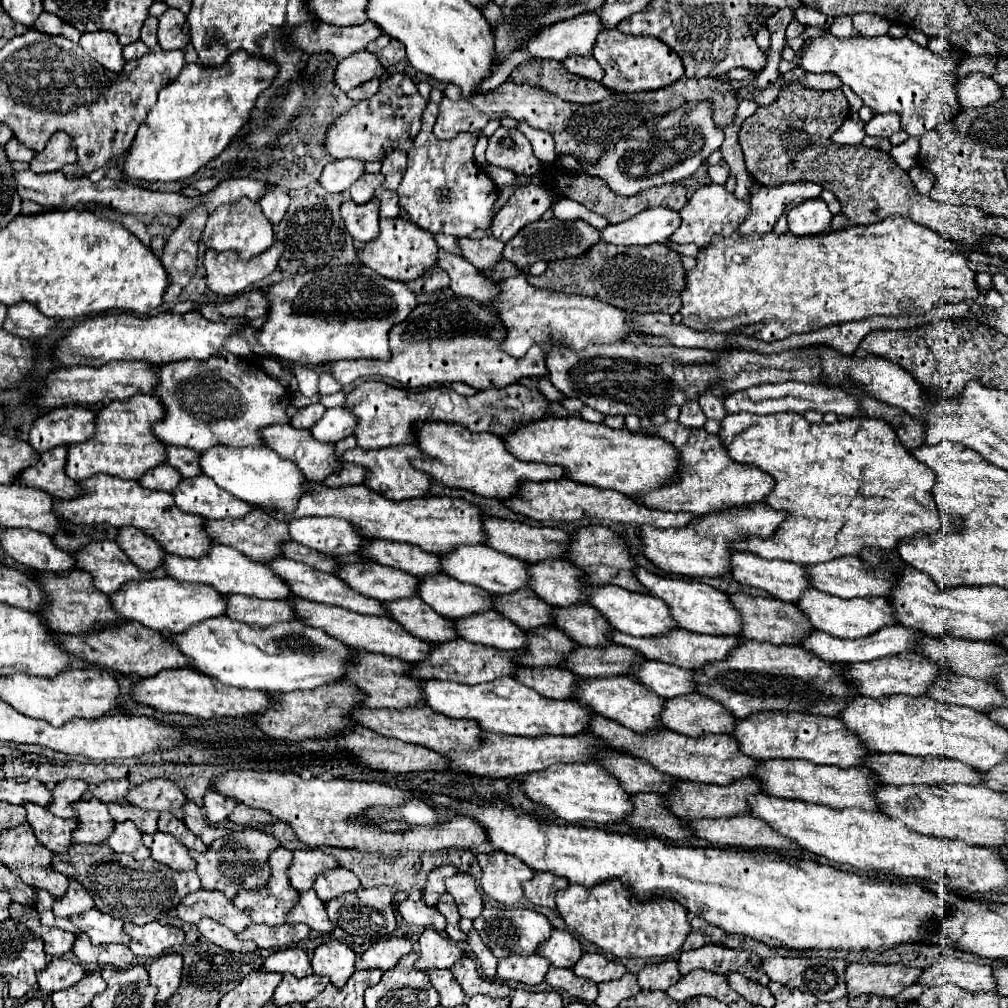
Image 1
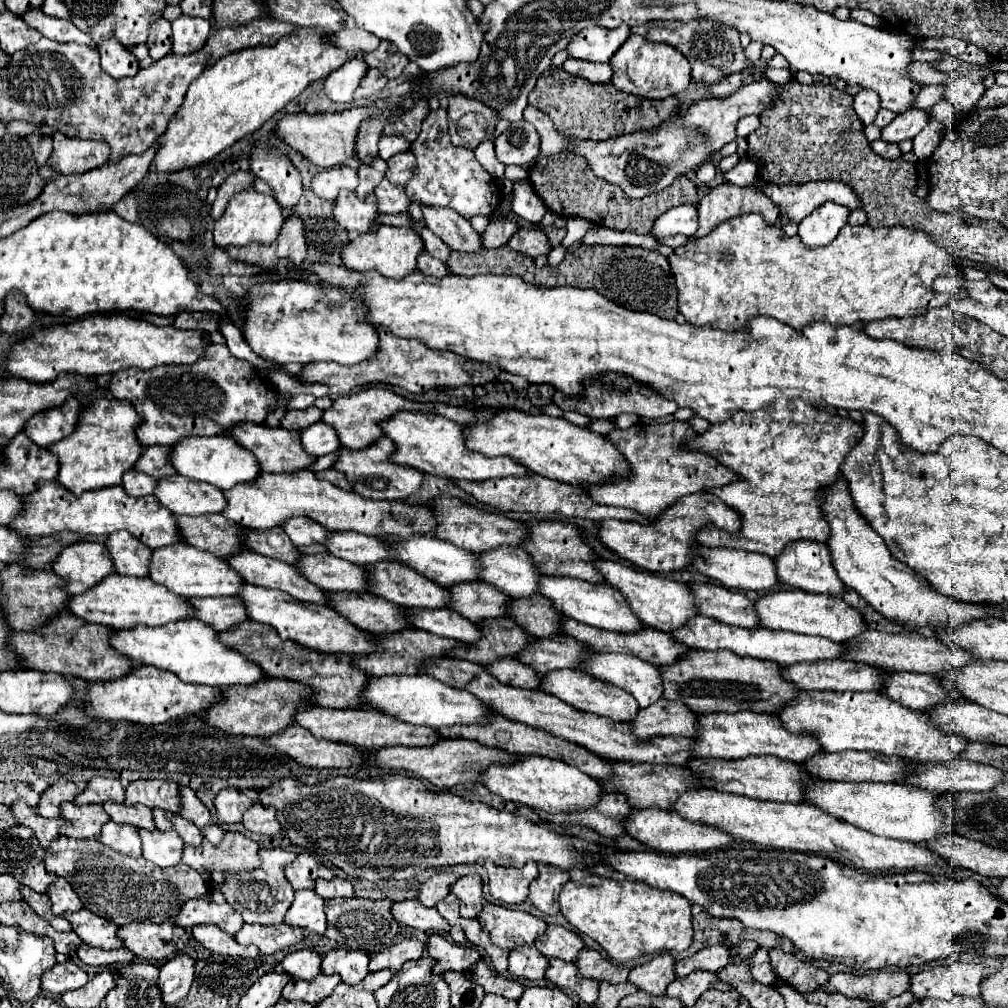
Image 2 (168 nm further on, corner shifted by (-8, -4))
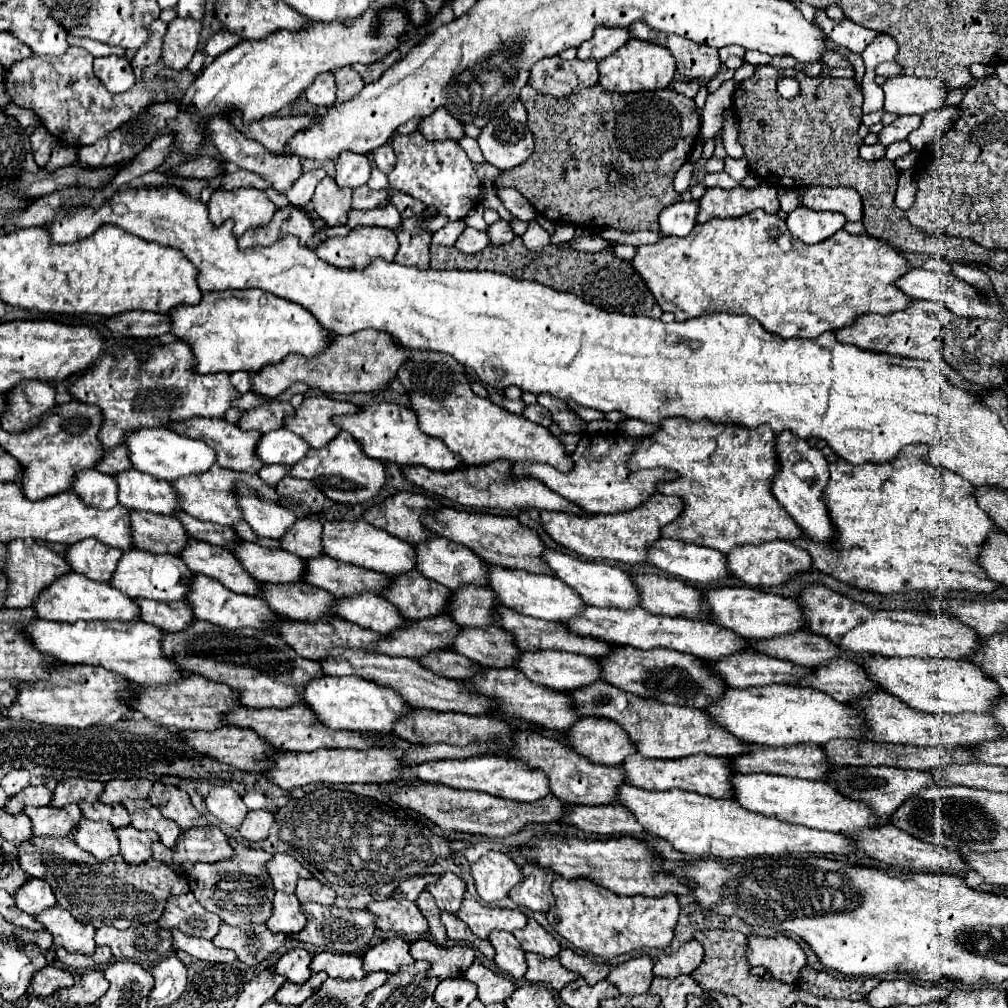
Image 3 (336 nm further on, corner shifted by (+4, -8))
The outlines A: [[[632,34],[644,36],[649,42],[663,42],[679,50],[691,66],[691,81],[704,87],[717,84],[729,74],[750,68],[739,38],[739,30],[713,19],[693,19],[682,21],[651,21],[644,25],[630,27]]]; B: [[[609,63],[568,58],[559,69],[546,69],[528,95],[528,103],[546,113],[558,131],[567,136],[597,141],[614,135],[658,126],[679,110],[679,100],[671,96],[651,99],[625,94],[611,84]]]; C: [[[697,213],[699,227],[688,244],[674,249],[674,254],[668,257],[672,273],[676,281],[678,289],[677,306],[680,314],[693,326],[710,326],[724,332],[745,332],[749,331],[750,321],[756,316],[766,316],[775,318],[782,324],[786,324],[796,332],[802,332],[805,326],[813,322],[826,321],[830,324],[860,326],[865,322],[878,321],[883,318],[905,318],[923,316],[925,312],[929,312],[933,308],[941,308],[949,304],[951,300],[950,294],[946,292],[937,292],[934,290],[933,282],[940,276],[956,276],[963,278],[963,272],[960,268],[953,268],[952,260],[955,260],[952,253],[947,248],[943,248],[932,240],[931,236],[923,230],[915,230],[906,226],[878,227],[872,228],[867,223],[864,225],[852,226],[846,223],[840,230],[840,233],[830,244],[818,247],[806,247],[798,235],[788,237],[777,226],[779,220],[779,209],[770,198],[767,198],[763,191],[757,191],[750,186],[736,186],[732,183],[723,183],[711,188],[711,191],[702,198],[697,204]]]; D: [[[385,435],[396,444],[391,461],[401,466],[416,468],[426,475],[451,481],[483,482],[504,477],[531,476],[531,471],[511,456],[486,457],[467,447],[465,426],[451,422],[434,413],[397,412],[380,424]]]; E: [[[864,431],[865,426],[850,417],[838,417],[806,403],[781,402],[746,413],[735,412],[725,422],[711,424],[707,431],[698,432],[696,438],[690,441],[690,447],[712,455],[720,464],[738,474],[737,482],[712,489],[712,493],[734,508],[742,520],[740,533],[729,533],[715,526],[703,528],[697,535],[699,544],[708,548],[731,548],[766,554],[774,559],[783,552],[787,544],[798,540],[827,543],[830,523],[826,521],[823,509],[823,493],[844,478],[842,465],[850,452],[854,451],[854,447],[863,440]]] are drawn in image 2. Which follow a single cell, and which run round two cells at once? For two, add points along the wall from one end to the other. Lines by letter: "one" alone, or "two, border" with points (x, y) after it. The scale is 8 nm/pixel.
A: one
B: two, border (561, 68), (592, 82), (610, 83)
C: two, border (776, 225), (767, 224), (757, 212), (742, 213), (722, 221), (705, 235), (691, 239)
D: one
E: one

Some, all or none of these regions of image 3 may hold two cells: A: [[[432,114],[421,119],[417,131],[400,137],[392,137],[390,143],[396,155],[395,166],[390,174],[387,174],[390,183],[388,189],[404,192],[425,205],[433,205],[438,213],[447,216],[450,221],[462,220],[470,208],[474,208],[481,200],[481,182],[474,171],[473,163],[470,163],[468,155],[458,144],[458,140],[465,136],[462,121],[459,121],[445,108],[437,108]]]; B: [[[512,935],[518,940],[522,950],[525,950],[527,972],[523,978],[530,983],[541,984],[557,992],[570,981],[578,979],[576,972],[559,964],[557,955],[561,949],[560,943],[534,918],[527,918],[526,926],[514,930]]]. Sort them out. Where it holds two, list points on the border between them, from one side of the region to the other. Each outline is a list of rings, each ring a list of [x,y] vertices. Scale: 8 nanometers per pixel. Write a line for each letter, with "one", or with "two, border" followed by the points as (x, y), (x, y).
A: two, border (418, 130), (420, 134), (429, 140), (453, 139), (456, 141)
B: two, border (525, 952), (534, 951), (545, 957), (556, 957)

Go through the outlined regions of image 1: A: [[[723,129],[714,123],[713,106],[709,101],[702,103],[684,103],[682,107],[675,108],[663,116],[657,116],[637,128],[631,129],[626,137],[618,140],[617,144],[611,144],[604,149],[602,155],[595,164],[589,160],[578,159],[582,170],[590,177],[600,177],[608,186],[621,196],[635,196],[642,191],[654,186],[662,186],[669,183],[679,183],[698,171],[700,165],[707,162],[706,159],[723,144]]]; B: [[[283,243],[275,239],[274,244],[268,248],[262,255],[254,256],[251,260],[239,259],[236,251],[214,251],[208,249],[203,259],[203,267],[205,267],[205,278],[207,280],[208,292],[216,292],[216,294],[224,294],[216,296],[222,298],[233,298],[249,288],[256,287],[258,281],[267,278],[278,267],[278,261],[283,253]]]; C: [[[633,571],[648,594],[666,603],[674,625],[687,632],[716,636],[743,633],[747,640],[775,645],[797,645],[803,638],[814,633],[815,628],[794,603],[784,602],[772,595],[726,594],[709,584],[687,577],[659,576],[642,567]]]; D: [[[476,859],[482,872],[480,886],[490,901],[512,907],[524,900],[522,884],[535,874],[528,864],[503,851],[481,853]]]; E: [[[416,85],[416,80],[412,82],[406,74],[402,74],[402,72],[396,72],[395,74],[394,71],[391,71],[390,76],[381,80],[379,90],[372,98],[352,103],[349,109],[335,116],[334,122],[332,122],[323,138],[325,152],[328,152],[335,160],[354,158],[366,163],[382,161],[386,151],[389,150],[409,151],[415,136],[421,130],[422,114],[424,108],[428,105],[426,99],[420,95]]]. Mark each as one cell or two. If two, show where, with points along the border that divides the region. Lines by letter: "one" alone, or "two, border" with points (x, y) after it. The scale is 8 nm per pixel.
A: one
B: one
C: two, border (727, 594), (729, 601), (740, 617), (743, 632)
D: one
E: one

